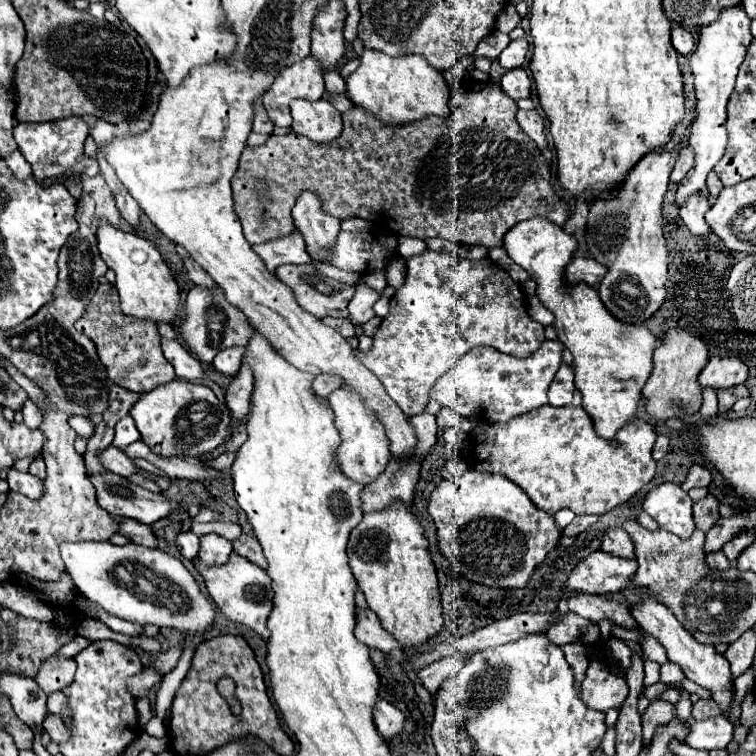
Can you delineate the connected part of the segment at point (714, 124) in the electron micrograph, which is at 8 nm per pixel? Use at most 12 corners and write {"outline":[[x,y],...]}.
{"outline":[[742,5],[700,29],[690,57],[694,167],[676,207],[706,187],[726,149],[726,105],[752,41]]}

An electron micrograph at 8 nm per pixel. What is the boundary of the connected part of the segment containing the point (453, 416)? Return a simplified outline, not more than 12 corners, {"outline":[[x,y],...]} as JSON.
{"outline":[[442,407],[436,415],[438,427],[458,427],[462,417]]}

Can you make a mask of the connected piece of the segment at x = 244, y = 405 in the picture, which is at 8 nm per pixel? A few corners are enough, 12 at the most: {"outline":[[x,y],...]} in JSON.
{"outline":[[244,361],[242,371],[226,391],[232,419],[250,413],[252,371]]}

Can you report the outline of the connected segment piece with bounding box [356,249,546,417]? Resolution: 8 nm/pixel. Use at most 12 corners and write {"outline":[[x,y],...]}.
{"outline":[[406,259],[356,359],[406,417],[472,347],[528,357],[544,327],[494,261]]}

